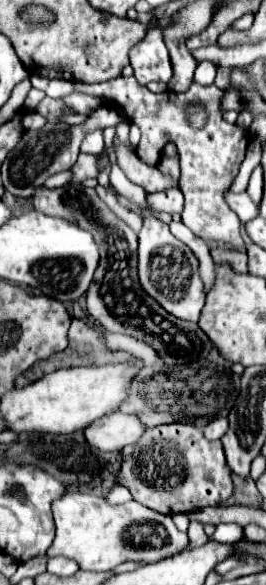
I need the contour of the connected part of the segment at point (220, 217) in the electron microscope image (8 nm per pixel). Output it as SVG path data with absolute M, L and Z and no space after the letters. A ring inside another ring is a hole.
M115 77L105 83L85 85L75 83L77 93L85 93L97 99L104 99L121 105L131 123L141 129L141 141L135 149L137 157L147 165L157 165L161 149L165 141L175 141L179 157L181 157L181 191L185 195L185 207L181 213L183 223L203 241L225 241L229 247L240 249L244 241L240 235L241 222L238 216L228 207L221 205L221 195L227 187L231 187L239 165L245 159L245 149L249 143L249 133L237 125L229 125L221 119L221 98L224 91L217 85L191 85L185 93L151 93L147 87L137 85L133 77ZM187 101L203 101L209 109L207 125L201 131L195 131L185 121L185 105Z

